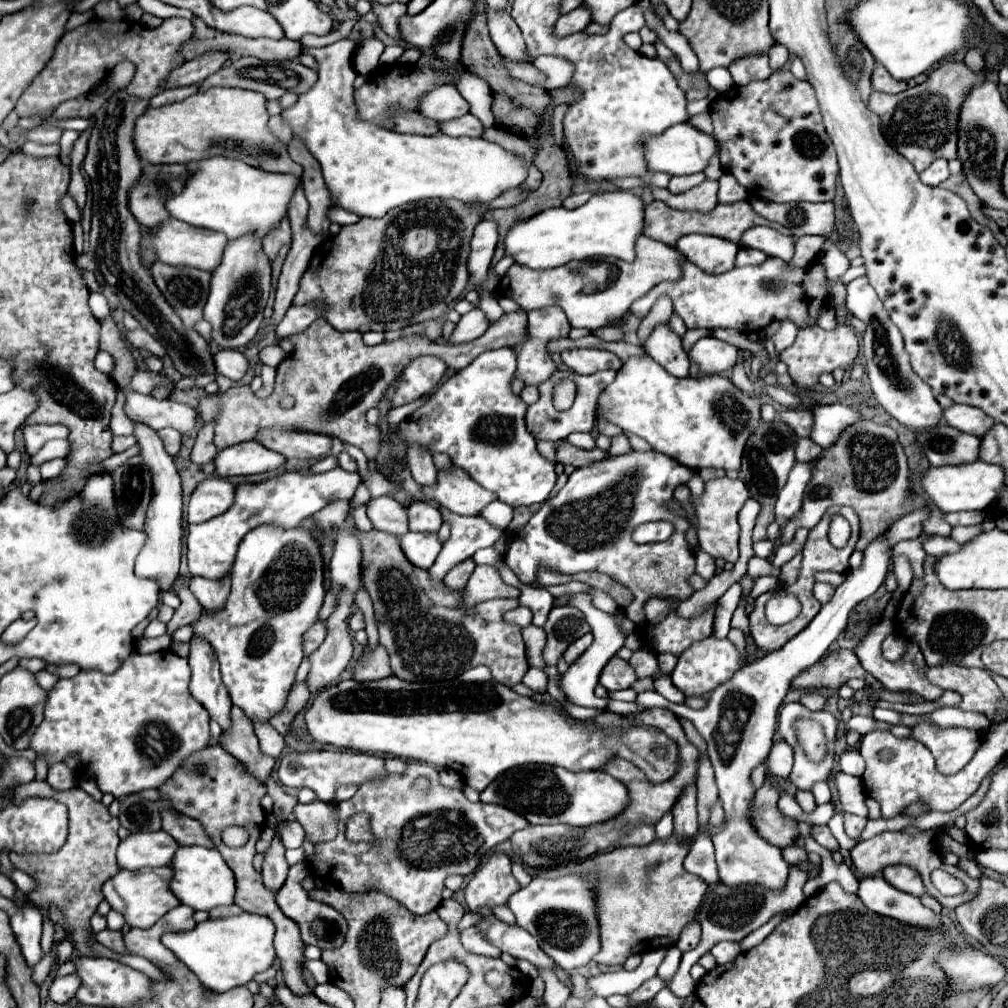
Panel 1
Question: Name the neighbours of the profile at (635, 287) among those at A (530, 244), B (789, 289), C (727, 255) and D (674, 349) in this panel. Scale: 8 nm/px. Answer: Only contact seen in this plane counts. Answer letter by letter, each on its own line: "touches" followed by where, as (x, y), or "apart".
A: touches (585, 259)
B: touches (660, 283)
C: touches (681, 252)
D: apart

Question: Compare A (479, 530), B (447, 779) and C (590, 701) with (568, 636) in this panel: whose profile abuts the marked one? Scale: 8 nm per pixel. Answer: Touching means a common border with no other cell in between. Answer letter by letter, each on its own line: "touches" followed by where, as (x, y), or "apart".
A: apart
B: apart
C: touches (584, 616)

